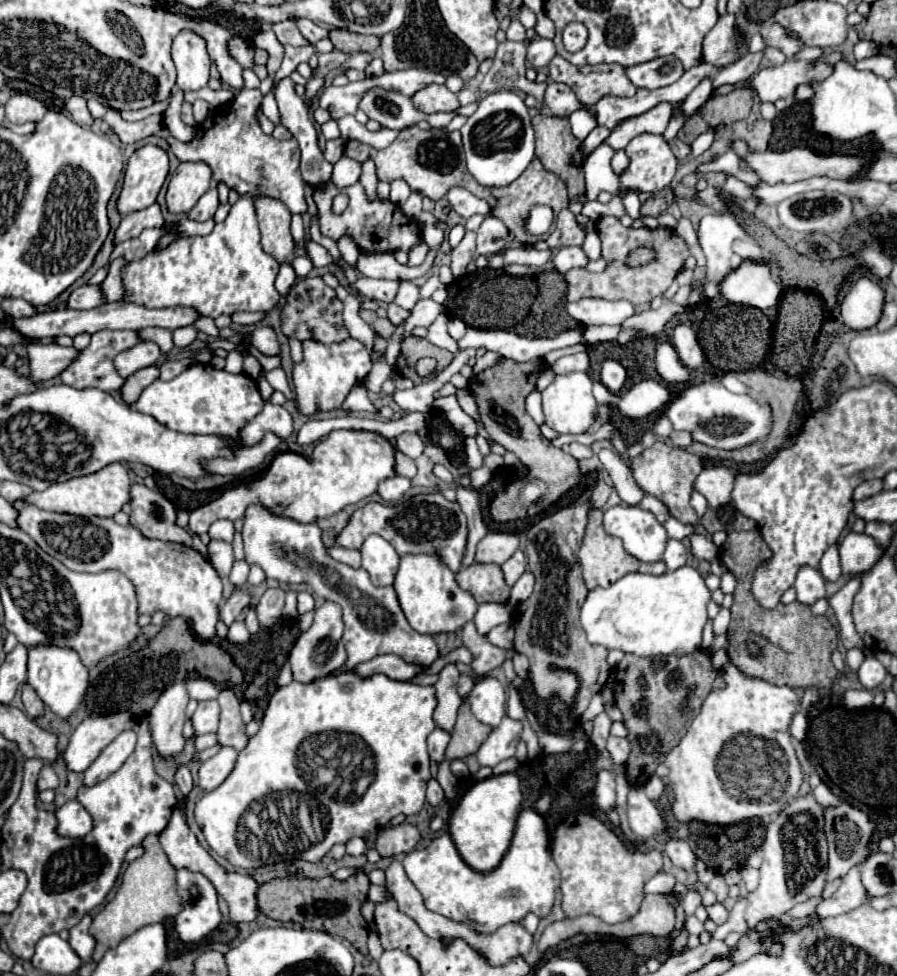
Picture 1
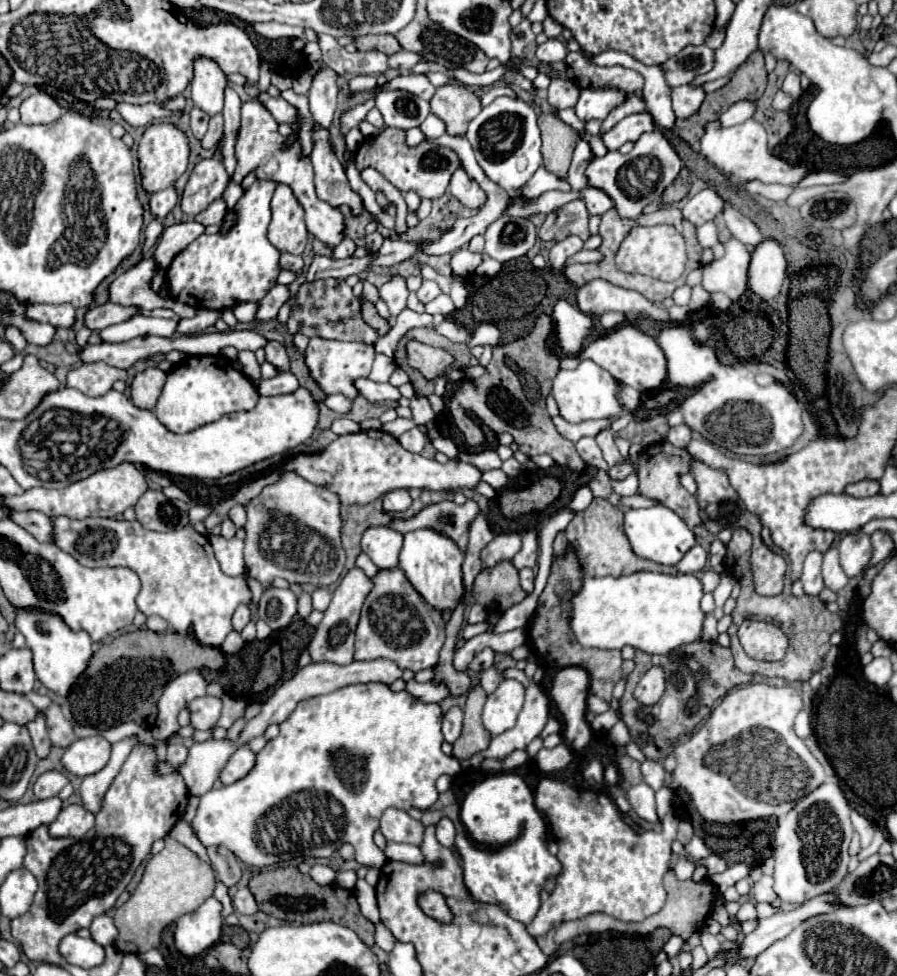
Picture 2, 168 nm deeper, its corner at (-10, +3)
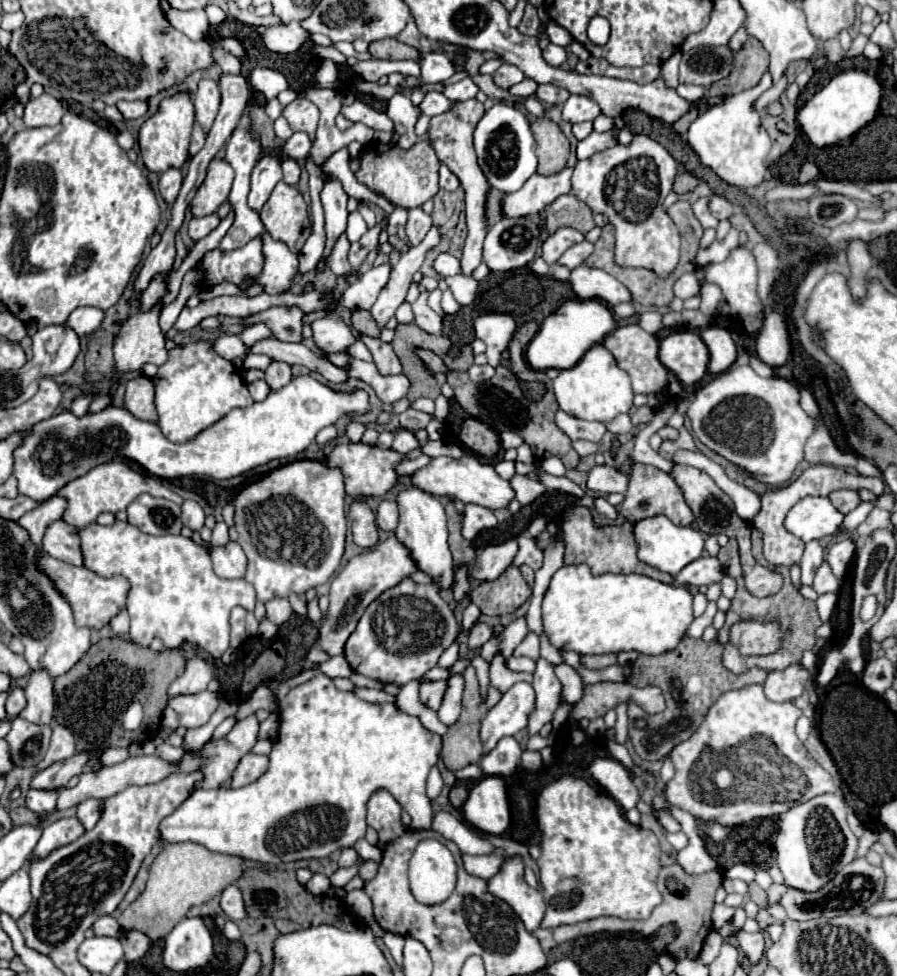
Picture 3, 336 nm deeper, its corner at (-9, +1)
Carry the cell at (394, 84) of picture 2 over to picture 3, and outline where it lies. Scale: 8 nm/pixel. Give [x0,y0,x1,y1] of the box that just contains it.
[424,90,452,116]

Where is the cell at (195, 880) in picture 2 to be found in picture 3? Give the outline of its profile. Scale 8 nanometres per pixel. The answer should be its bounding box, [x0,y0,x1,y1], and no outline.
[118,842,244,940]

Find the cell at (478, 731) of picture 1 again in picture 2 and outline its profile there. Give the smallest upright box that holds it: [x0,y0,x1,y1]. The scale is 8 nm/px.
[453,686,491,760]

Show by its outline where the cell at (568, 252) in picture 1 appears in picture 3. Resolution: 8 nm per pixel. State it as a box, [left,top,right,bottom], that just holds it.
[542,228,584,266]

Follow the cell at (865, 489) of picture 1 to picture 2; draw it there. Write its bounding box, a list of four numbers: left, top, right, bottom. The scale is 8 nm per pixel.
[845,480,879,498]

